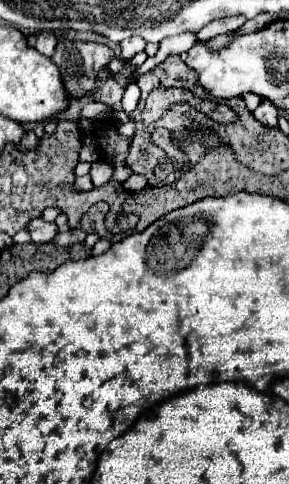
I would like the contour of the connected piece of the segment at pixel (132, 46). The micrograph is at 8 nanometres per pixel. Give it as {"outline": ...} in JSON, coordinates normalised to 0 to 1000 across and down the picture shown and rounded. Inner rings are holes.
{"outline":[[[450,76],[450,81],[436,81],[436,85],[422,85],[415,89],[415,105],[422,105],[422,118],[429,122],[457,122],[471,110],[484,110],[484,105],[498,105],[498,93],[505,93],[505,85],[491,81],[491,76]]]}

